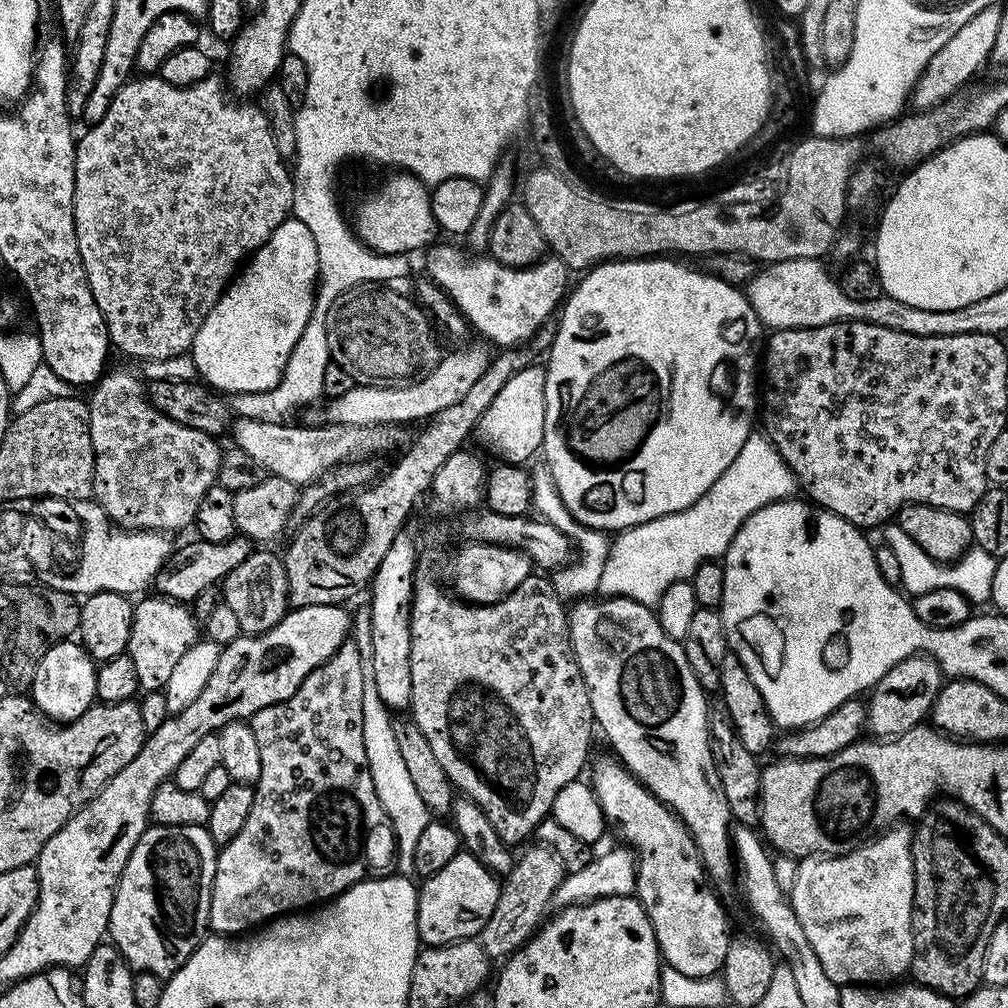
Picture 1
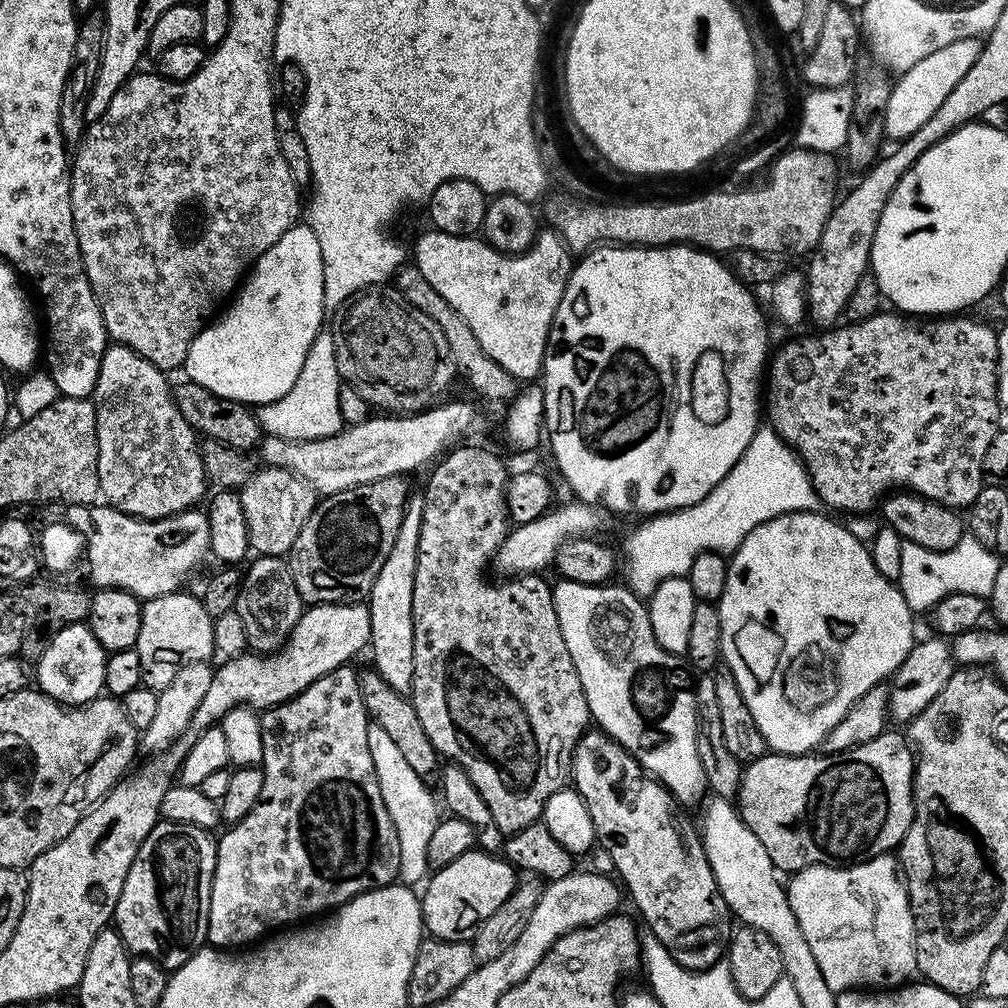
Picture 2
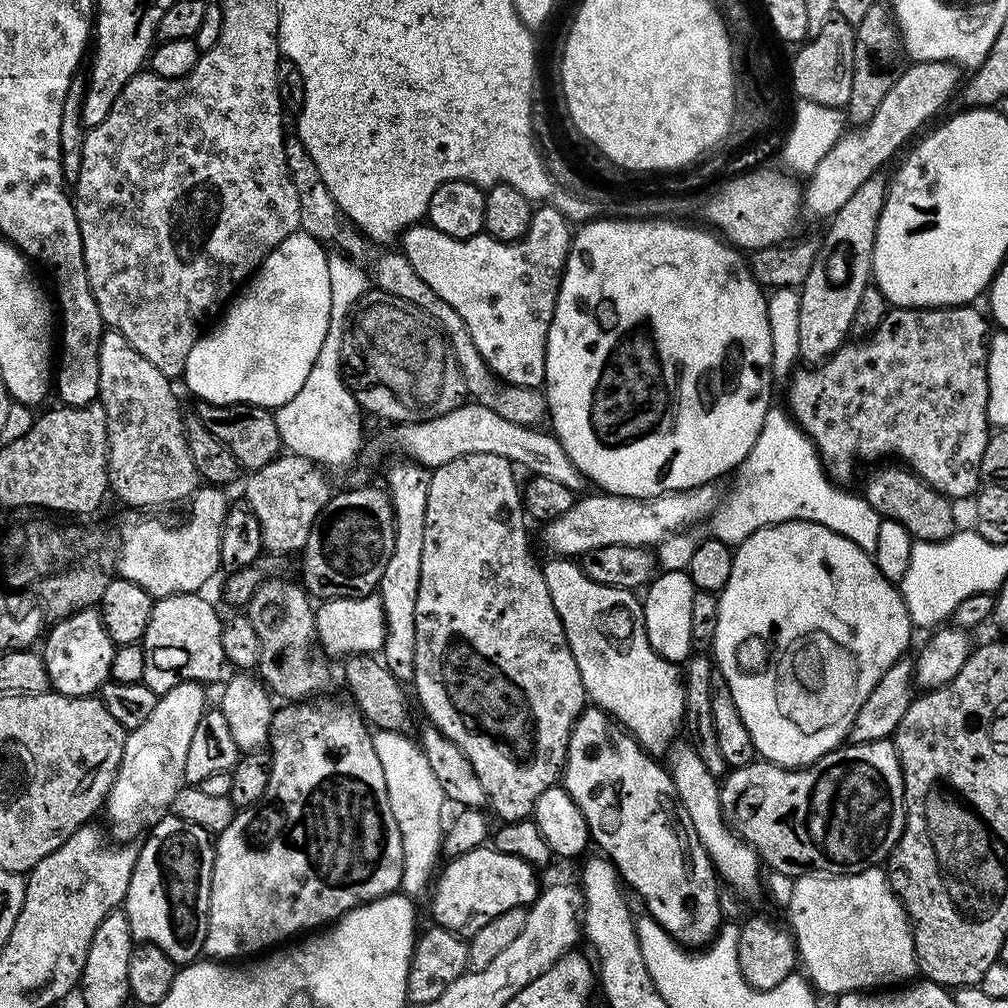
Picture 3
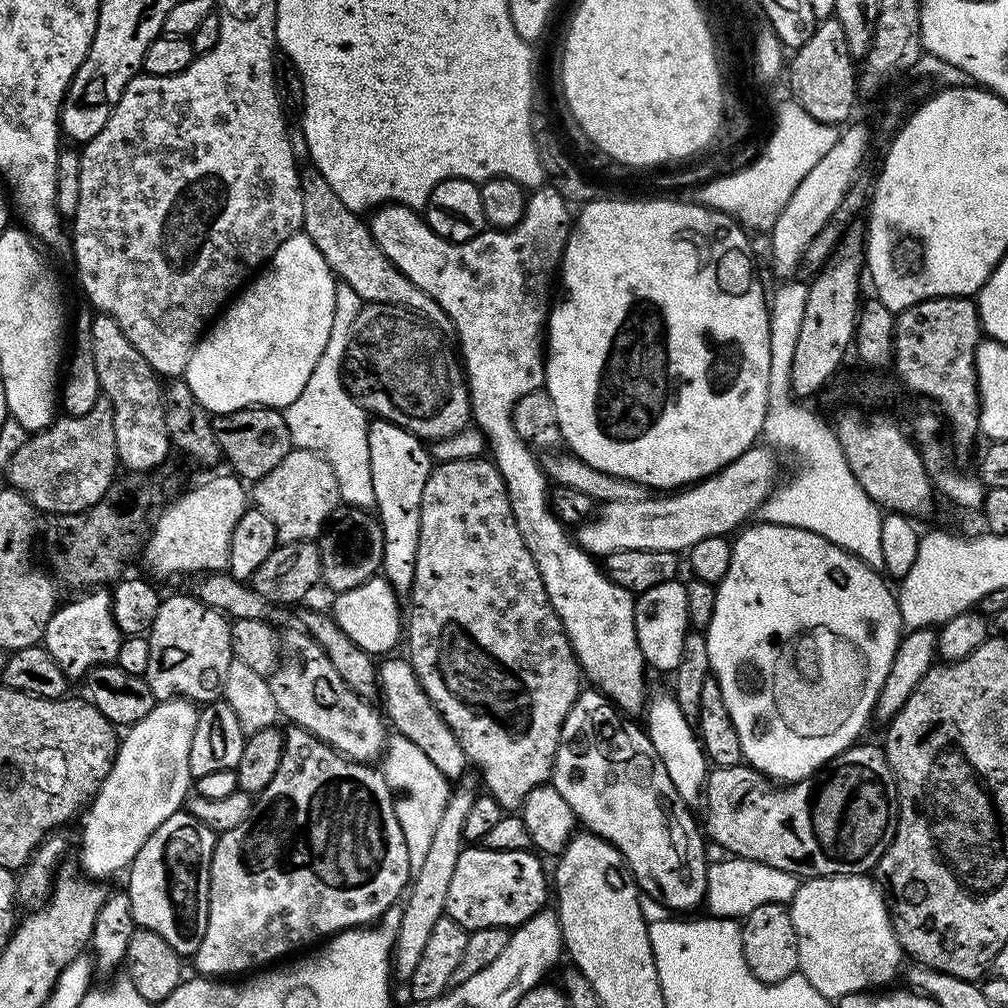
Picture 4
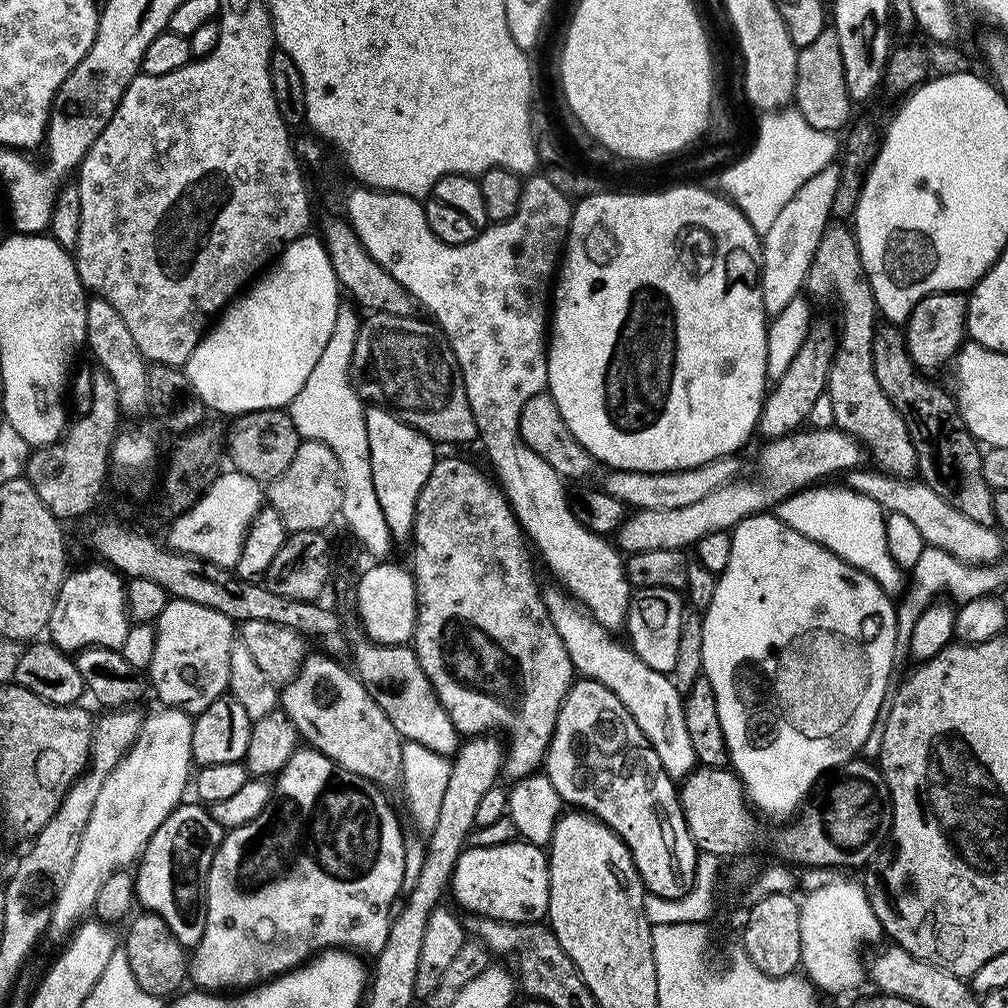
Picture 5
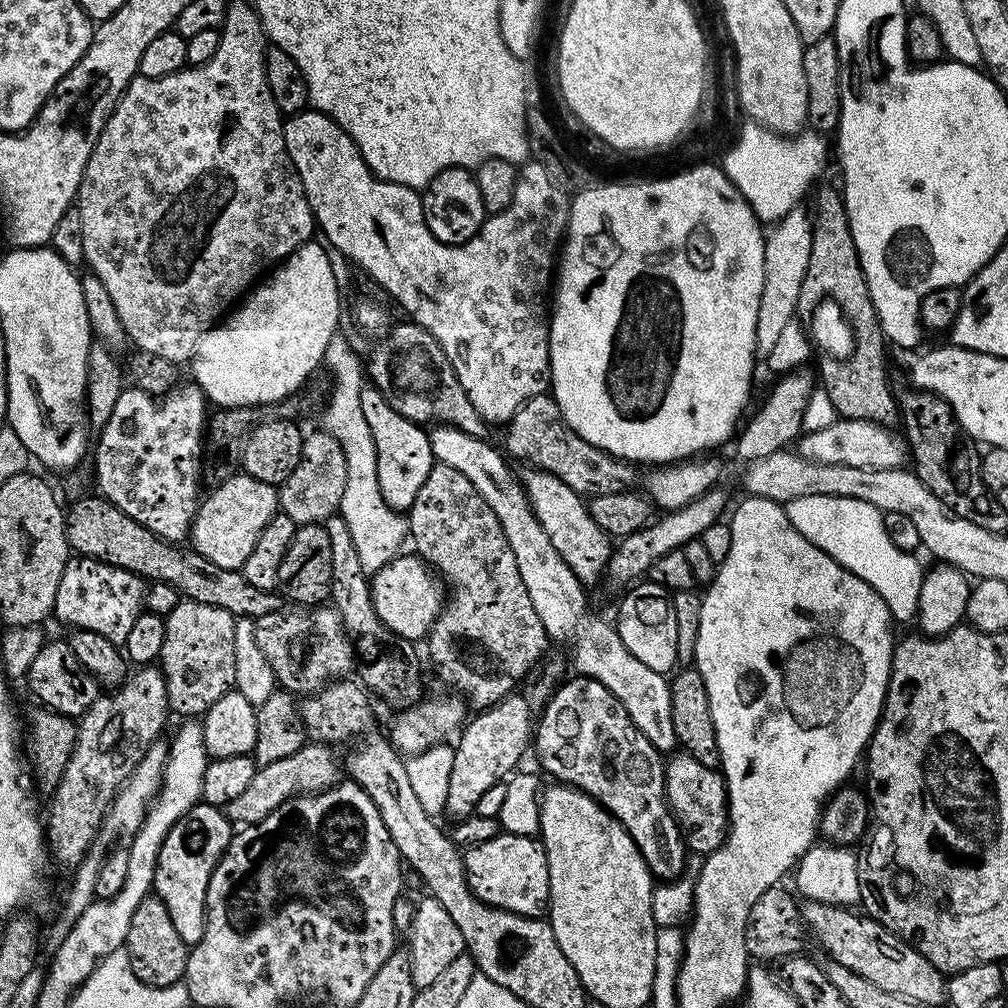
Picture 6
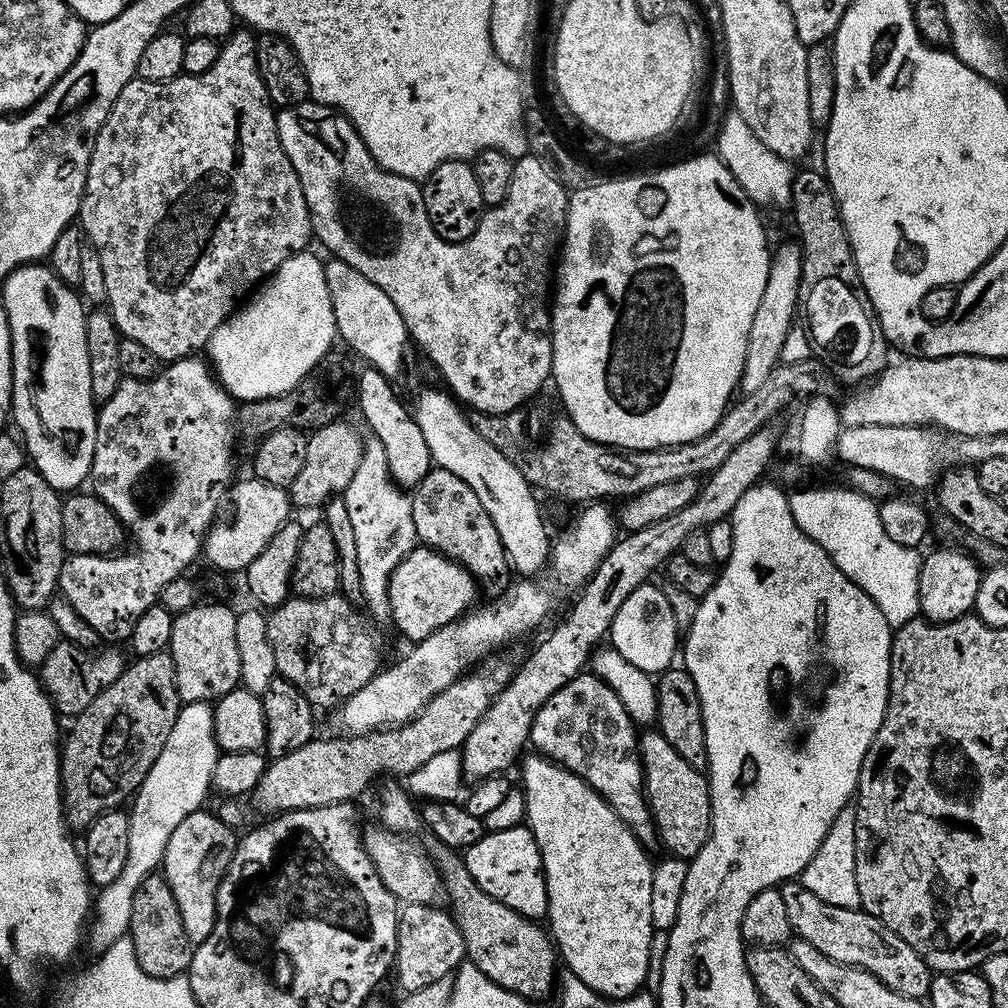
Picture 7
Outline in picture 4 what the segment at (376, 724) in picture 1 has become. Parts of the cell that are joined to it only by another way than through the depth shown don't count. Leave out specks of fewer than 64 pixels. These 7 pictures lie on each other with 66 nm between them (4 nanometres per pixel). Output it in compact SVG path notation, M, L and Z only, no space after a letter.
M399 734L387 737L386 747L382 753L382 771L388 787L392 789L396 805L398 826L406 838L406 850L410 854L410 866L416 869L428 853L430 842L434 839L434 830L442 819L442 810L450 795L450 781L435 768L434 762L410 742L410 738Z

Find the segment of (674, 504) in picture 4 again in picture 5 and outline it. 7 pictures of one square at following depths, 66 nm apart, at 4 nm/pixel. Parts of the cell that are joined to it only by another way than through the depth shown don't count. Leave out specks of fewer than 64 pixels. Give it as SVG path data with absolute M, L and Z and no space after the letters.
M835 426L829 428L816 428L813 432L797 430L791 436L779 436L776 440L769 440L760 452L760 476L753 480L737 478L724 484L718 490L706 494L698 502L691 503L690 506L682 506L680 510L636 510L625 519L620 525L618 539L619 547L625 553L645 552L646 550L658 550L659 548L679 548L681 550L695 545L697 540L701 540L706 534L711 532L728 532L736 527L740 521L748 516L759 516L775 509L780 501L787 496L792 496L796 491L802 490L807 486L820 482L823 476L828 476L831 472L847 473L849 470L856 470L861 467L860 459L865 459L866 452L860 441L855 440L850 434L841 432Z

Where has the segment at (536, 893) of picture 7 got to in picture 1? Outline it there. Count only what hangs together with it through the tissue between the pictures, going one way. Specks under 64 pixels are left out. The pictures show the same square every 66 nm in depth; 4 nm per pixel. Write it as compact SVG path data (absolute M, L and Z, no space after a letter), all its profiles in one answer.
M462 850L450 858L450 863L442 866L438 874L427 877L419 885L416 897L416 934L419 943L437 948L479 937L490 914L494 914L494 906L498 906L501 887L498 877L468 852Z

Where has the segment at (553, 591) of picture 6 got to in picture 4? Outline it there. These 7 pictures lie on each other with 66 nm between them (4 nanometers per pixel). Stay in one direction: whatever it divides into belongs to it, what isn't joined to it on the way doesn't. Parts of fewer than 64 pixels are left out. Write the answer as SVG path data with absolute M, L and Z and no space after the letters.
M670 694L656 696L647 705L648 724L646 731L654 750L658 750L658 758L662 758L662 766L666 766L666 774L670 774L670 782L674 782L674 790L678 790L684 803L696 806L701 803L704 789L708 783L710 765L704 754L704 746L693 721L685 718L678 702Z

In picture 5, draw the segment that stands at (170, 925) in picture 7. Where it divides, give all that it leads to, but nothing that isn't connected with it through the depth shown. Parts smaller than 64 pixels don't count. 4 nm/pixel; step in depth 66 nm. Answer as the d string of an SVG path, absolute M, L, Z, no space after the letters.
M145 911L133 915L128 926L128 933L122 936L122 951L130 962L130 974L134 974L136 985L146 990L146 994L161 998L179 993L185 987L184 980L186 984L189 979L189 957L184 945L178 942L178 938L174 938L174 934L170 934L170 926L166 926L162 918Z

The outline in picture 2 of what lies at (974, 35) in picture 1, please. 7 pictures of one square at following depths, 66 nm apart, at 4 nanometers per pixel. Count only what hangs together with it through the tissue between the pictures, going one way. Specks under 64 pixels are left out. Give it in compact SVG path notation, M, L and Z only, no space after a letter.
M976 38L955 40L953 44L943 47L942 50L934 50L934 54L929 54L926 58L918 58L914 66L899 73L891 85L890 98L886 102L884 111L885 137L889 141L892 139L892 142L899 142L910 138L910 134L914 134L918 126L930 122L930 118L938 111L938 106L946 102L950 90L954 90L954 86L962 82L966 70L974 66L981 47L981 41Z

